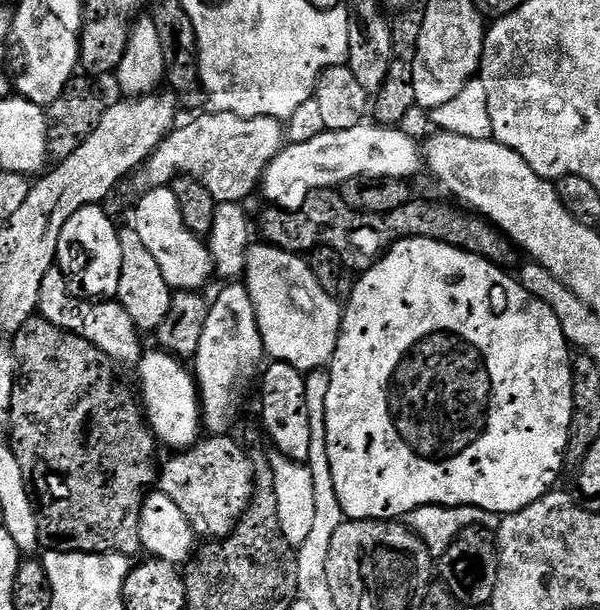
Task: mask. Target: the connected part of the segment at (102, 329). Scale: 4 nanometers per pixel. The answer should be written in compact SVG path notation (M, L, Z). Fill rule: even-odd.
M55 267L49 269L41 283L40 299L38 300L39 316L42 316L57 329L66 333L74 333L80 338L86 338L97 349L104 351L111 361L120 364L137 364L144 352L140 341L141 334L132 323L124 307L114 299L95 301L89 298L79 298L69 292L66 277L62 270Z

